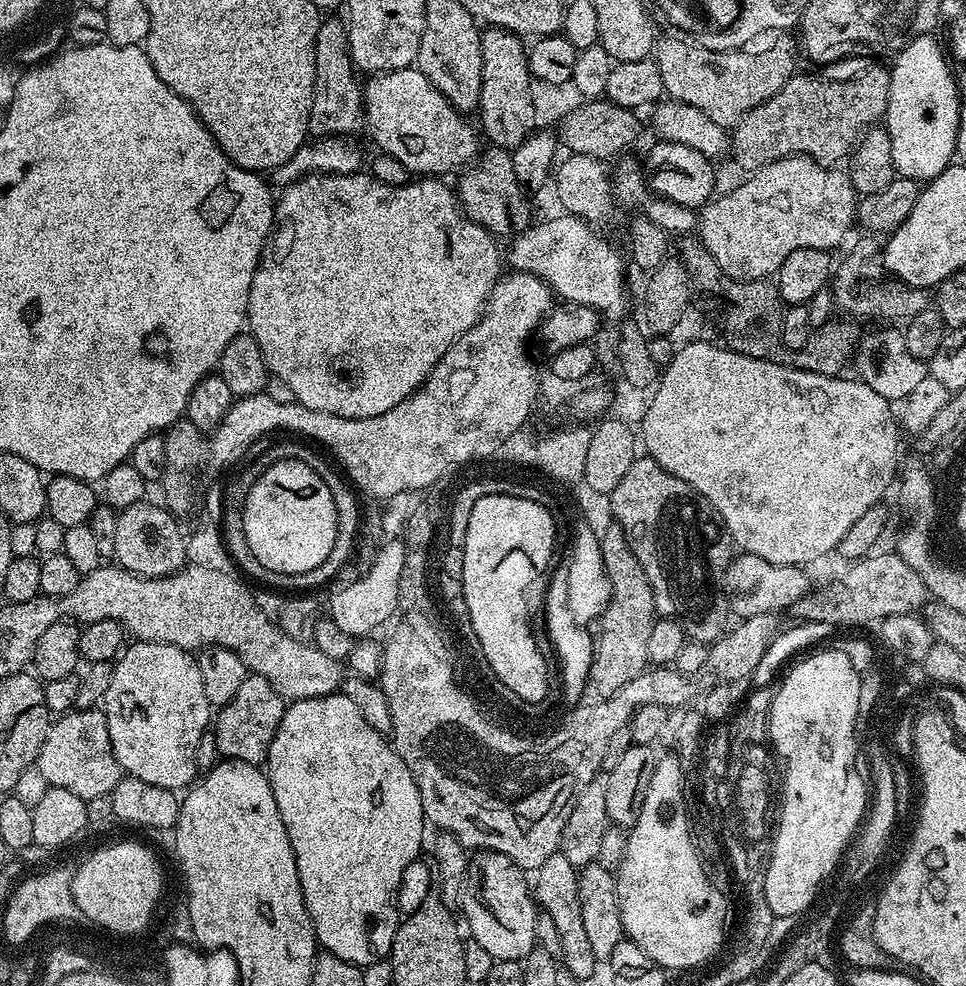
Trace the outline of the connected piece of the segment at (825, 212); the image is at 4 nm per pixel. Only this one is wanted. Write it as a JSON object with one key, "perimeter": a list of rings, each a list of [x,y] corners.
{"perimeter":[[[787,156],[786,158],[775,160],[766,166],[755,169],[749,176],[752,177],[749,180],[742,181],[733,192],[728,192],[725,196],[717,195],[715,198],[708,200],[698,212],[698,239],[704,244],[706,250],[714,256],[714,261],[718,262],[722,270],[734,279],[768,280],[769,278],[775,277],[777,270],[782,266],[782,262],[786,262],[786,258],[790,258],[790,254],[794,254],[794,250],[802,250],[803,248],[836,250],[836,247],[847,238],[848,231],[852,228],[852,220],[854,224],[854,221],[857,219],[858,197],[854,189],[852,189],[852,182],[848,179],[847,171],[829,171],[825,165],[818,163],[816,160],[812,160],[808,156]]]}

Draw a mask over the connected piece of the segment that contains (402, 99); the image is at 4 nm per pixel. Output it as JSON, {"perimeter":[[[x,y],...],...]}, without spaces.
{"perimeter":[[[419,68],[381,72],[369,80],[362,88],[367,135],[372,135],[383,155],[398,158],[409,173],[436,178],[444,174],[440,172],[455,173],[471,165],[481,155],[482,136],[477,125],[472,125]]]}

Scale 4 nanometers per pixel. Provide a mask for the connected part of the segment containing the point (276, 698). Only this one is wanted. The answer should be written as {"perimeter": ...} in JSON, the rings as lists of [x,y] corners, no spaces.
{"perimeter":[[[250,674],[238,694],[214,716],[214,735],[216,750],[221,757],[229,760],[241,760],[260,766],[267,761],[270,742],[274,742],[274,734],[278,730],[278,722],[282,722],[282,714],[286,707],[283,696],[276,692],[265,676]]]}

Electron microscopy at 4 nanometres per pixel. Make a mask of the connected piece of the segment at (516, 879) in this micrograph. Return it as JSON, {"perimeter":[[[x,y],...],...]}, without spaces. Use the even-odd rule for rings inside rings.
{"perimeter":[[[480,850],[471,857],[462,913],[468,919],[471,939],[476,940],[478,946],[492,956],[493,961],[523,961],[537,947],[538,905],[529,877],[527,880],[524,876],[527,876],[525,869],[506,858],[506,854]]]}

